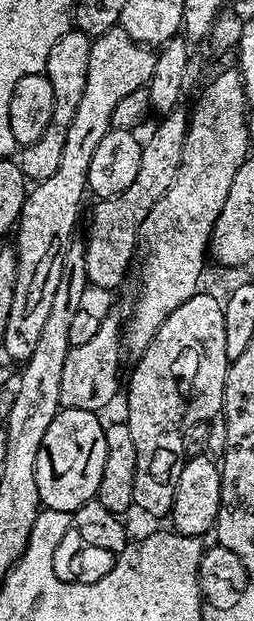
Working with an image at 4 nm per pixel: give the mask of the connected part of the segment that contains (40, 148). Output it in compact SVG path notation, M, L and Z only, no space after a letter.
M72 28L64 36L60 36L60 40L56 40L52 52L48 52L48 64L44 73L48 84L52 84L52 96L56 99L52 103L52 120L48 124L48 128L44 128L44 136L40 136L40 140L36 140L36 144L28 144L21 147L16 154L18 166L31 183L48 180L48 176L53 176L60 164L60 156L64 152L64 136L68 136L68 124L72 124L72 116L76 116L76 108L80 105L80 96L84 96L84 84L88 76L88 52L90 51L91 41L91 35Z

